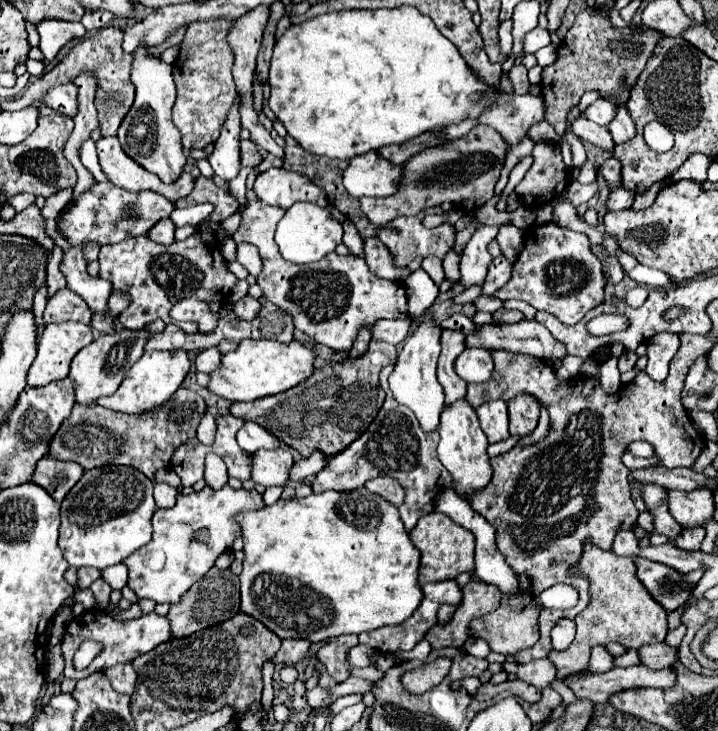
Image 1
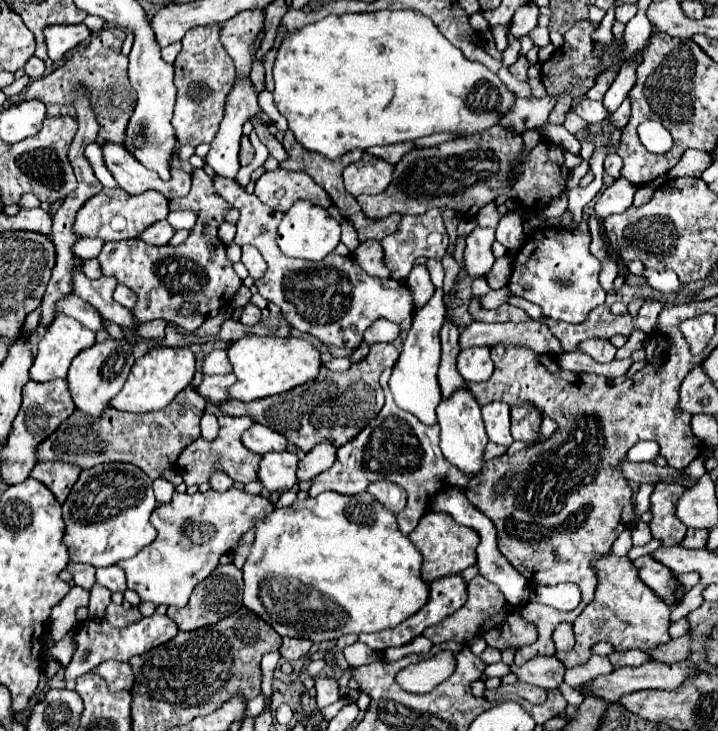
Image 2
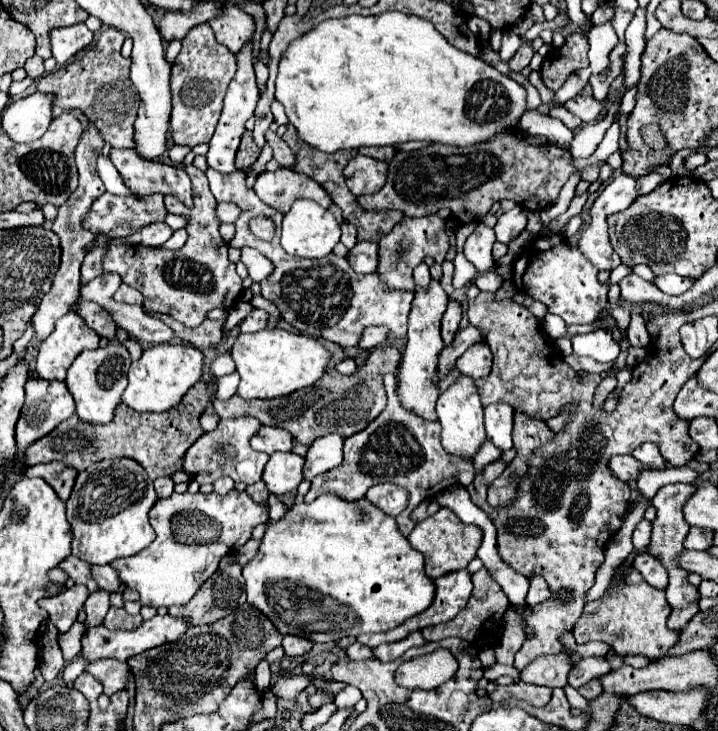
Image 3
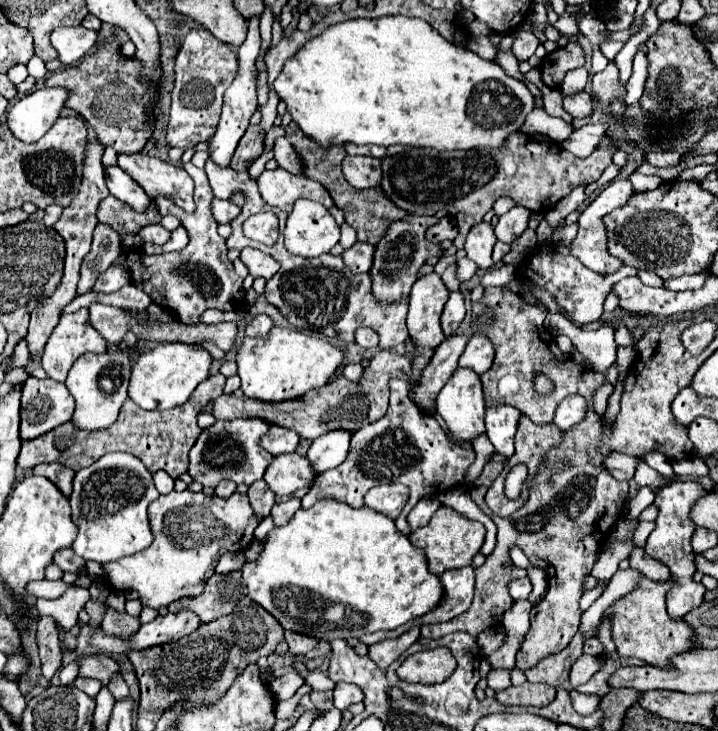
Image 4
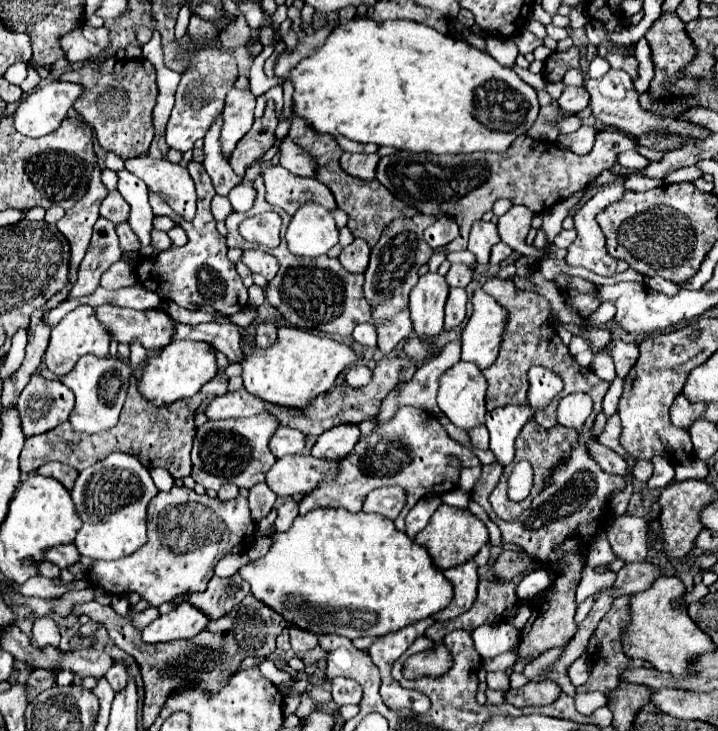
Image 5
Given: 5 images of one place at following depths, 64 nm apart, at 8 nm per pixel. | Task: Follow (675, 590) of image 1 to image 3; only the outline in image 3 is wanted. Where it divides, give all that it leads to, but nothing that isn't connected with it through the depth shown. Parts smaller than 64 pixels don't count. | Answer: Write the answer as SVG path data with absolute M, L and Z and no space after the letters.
M636 554L632 566L648 580L648 584L658 586L658 588L666 588L668 586L668 572L666 568L660 564L660 560L652 558L650 554Z

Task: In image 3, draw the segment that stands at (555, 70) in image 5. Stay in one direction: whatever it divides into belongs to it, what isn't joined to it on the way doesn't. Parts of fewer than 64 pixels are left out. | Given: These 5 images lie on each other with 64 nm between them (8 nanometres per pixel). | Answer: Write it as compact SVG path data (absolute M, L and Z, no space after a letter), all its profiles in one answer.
M572 34L566 38L562 48L550 50L540 68L542 82L546 84L546 88L558 90L572 72L586 68L588 66L586 54L588 54L588 40L584 34Z

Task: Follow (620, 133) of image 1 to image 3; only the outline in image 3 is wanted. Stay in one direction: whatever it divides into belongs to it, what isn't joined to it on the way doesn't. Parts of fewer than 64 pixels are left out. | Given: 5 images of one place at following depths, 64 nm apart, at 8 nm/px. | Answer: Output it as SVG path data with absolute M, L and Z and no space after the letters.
M638 84L630 86L628 92L622 96L622 108L620 108L620 114L628 114L628 112L634 108L634 104L636 104L636 88L638 88Z

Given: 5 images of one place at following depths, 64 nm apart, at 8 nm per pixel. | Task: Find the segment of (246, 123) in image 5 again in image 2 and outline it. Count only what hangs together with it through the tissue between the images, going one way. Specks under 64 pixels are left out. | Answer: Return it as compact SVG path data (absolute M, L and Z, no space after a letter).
M238 76L234 86L232 86L232 92L228 94L228 100L226 100L226 110L224 110L224 118L220 122L220 130L216 134L216 138L212 140L210 144L210 152L206 156L206 164L220 176L226 176L226 178L234 178L238 174L238 150L240 150L240 138L242 138L242 126L246 120L250 120L252 116L259 116L264 123L269 126L271 124L270 119L266 114L263 114L258 104L258 92L252 84L252 80L248 76Z

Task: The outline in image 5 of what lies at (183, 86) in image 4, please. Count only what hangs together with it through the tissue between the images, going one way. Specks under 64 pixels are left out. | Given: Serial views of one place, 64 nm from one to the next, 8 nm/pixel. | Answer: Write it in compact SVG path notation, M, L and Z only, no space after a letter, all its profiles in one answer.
M220 44L218 48L216 46L200 48L196 54L192 54L190 60L192 60L190 68L182 72L182 80L176 90L176 104L172 108L166 126L166 144L180 152L192 150L194 142L198 138L204 138L208 126L214 122L214 118L220 114L224 106L224 96L238 78L238 68L232 50L224 50Z

